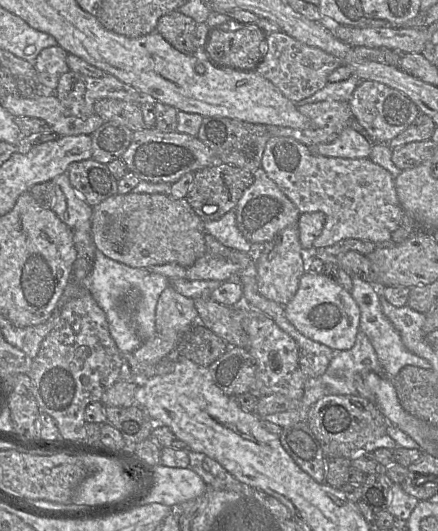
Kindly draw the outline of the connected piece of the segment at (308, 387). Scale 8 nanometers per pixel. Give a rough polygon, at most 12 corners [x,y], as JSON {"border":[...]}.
{"border":[[358,331],[351,349],[334,350],[326,372],[307,380],[299,407],[326,394],[358,395],[356,374],[384,375],[371,342]]}

